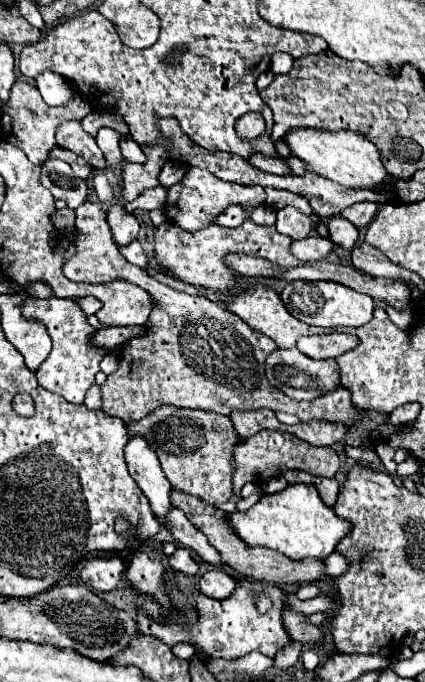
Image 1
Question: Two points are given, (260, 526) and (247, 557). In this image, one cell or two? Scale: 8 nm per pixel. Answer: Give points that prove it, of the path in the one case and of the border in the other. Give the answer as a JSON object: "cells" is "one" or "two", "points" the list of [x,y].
{"cells":"two","points":[[228,514],[226,517],[227,522],[238,536],[238,539],[241,539],[247,546],[270,548],[291,560],[324,560]]}

